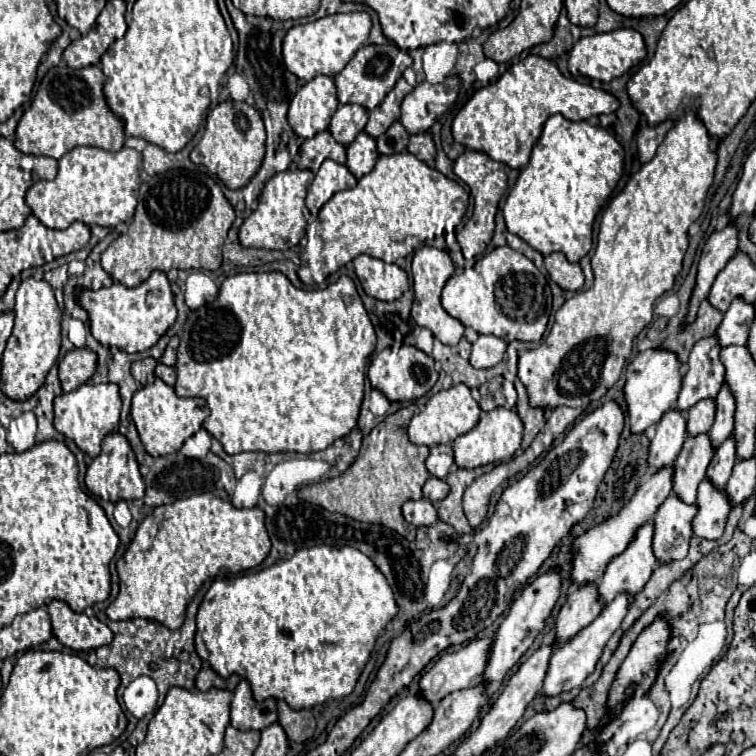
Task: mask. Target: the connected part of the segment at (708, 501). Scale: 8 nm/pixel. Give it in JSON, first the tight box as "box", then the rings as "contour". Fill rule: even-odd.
{"box":[692,481,734,539],"contour":[[[702,481],[698,487],[698,513],[692,521],[692,531],[704,539],[720,539],[734,505],[724,489],[714,489],[712,481]]]}

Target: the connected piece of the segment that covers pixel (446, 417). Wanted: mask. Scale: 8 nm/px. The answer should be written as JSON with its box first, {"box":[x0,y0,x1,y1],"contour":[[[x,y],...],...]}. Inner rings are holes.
{"box":[408,385,482,447],"contour":[[[452,385],[446,391],[438,391],[436,395],[430,397],[430,401],[426,403],[424,411],[420,411],[418,415],[412,417],[410,425],[408,425],[408,435],[410,441],[416,445],[426,445],[426,447],[434,447],[440,443],[452,443],[458,435],[468,433],[480,419],[482,409],[478,407],[478,403],[472,399],[470,389],[466,385]]]}

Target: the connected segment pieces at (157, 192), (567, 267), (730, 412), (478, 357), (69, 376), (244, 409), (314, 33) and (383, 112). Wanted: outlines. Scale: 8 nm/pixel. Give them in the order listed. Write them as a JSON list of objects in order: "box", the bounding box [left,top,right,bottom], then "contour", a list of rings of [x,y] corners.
[{"box":[102,171,234,287],"contour":[[[168,171],[168,173],[154,175],[154,177],[146,179],[146,181],[142,183],[142,187],[140,187],[136,215],[134,215],[134,219],[130,221],[128,231],[122,233],[122,235],[120,235],[120,237],[102,253],[102,269],[104,269],[114,281],[122,283],[124,287],[136,287],[136,285],[140,285],[142,281],[146,281],[146,279],[150,277],[150,273],[152,273],[154,269],[164,271],[164,273],[170,271],[172,267],[176,267],[176,269],[210,269],[210,271],[214,271],[214,269],[218,269],[220,263],[222,263],[222,243],[224,243],[226,233],[228,233],[228,229],[232,227],[232,223],[234,223],[234,209],[232,209],[232,205],[226,201],[226,197],[224,197],[220,185],[214,181],[214,177],[212,177],[208,171],[206,171],[206,173],[198,171],[196,175],[194,175],[194,173],[186,173],[186,171]]]},{"box":[544,253,584,291],"contour":[[[552,253],[544,257],[544,267],[550,277],[566,291],[578,291],[584,285],[584,273],[578,263],[570,263],[562,253]]]},{"box":[710,385,734,447],"contour":[[[726,385],[716,395],[716,421],[710,429],[710,439],[712,445],[718,447],[724,439],[728,439],[734,431],[734,395]]]},{"box":[470,335,506,369],"contour":[[[480,335],[478,341],[472,345],[470,365],[474,369],[488,369],[500,363],[506,351],[506,341],[494,335]]]},{"box":[58,349,96,391],"contour":[[[72,349],[58,363],[58,375],[64,391],[74,391],[84,385],[96,369],[96,355],[90,349]]]},{"box":[174,271,376,455],"contour":[[[280,271],[238,273],[232,277],[226,277],[224,283],[220,285],[220,293],[218,293],[216,301],[196,309],[196,319],[192,321],[192,325],[186,325],[184,335],[180,339],[180,347],[178,347],[178,363],[176,363],[178,379],[176,379],[174,389],[176,389],[178,397],[202,397],[202,399],[206,399],[206,403],[210,407],[210,417],[204,421],[202,427],[222,443],[222,447],[228,455],[236,455],[242,451],[264,451],[264,453],[292,451],[292,453],[310,455],[314,451],[322,451],[322,449],[330,447],[334,441],[346,437],[356,427],[362,397],[364,397],[366,365],[368,365],[368,359],[374,351],[374,345],[376,345],[374,327],[366,315],[362,299],[360,299],[356,285],[350,277],[342,275],[336,283],[328,285],[326,289],[306,291],[306,289],[296,289],[288,281],[288,277],[282,275]]]},{"box":[282,13,372,81],"contour":[[[336,13],[322,17],[318,21],[292,27],[282,43],[284,65],[290,73],[294,73],[300,81],[312,81],[316,75],[334,77],[340,73],[346,63],[354,57],[354,53],[368,41],[372,21],[368,13]]]},{"box":[366,77,414,137],"contour":[[[404,77],[394,85],[394,89],[386,95],[386,99],[374,109],[370,111],[370,117],[368,117],[368,123],[366,123],[366,133],[370,133],[370,137],[380,137],[394,121],[400,119],[400,105],[402,105],[402,99],[412,91],[414,87],[408,85],[404,81]]]}]

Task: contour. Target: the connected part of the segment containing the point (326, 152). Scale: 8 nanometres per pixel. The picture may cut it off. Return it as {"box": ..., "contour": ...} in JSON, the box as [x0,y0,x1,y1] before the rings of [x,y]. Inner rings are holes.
{"box":[294,131,346,173],"contour":[[[322,131],[316,137],[306,139],[295,156],[294,162],[299,169],[308,169],[316,173],[326,159],[332,159],[342,165],[346,163],[346,147],[336,143],[330,131]]]}

